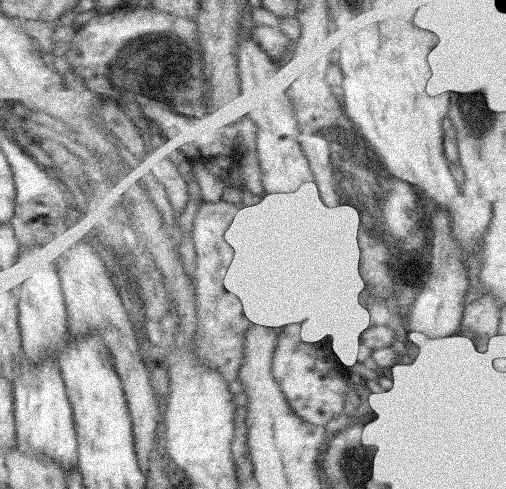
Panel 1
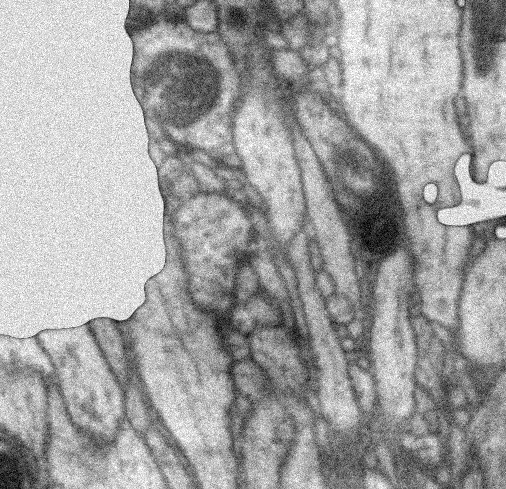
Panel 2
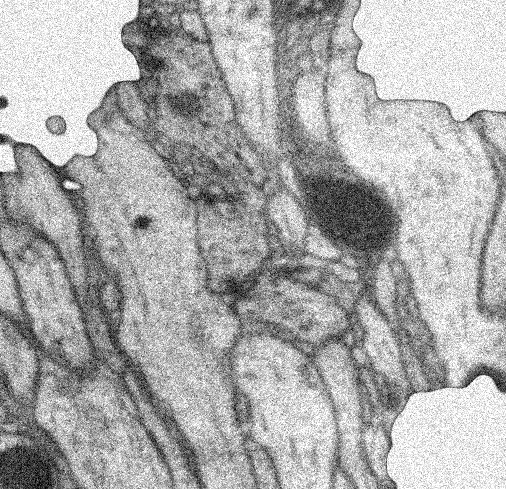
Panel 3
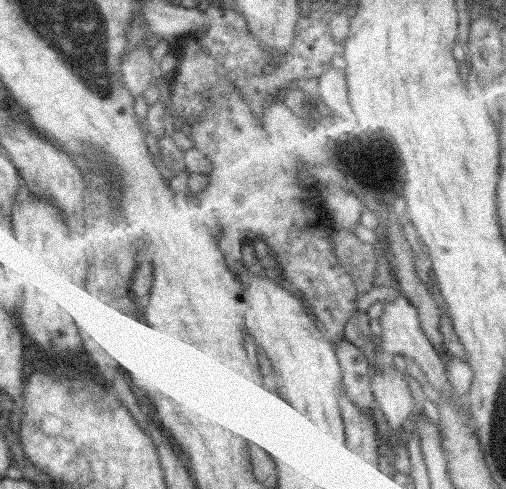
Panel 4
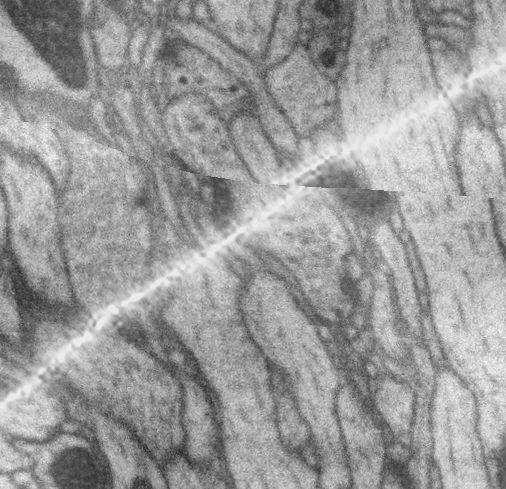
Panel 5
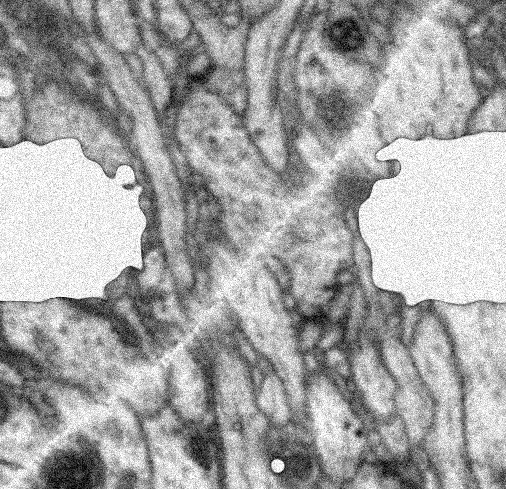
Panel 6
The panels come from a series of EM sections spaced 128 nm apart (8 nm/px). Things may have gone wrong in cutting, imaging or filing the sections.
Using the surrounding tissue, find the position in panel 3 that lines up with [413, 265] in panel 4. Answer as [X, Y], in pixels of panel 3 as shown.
[397, 297]

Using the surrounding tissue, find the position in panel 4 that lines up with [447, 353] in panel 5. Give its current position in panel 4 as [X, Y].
[455, 322]

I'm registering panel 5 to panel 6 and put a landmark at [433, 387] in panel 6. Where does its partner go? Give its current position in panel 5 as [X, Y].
[443, 391]

